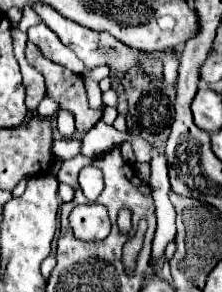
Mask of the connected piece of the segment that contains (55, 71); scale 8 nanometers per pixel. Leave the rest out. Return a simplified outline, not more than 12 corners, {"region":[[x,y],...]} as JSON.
{"region":[[31,43],[25,57],[45,77],[45,97],[87,133],[103,111],[89,107],[81,75]]}

